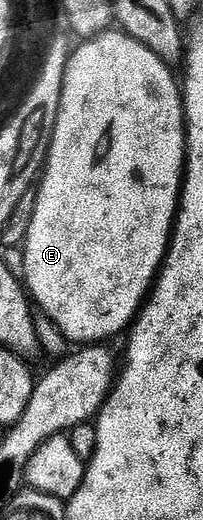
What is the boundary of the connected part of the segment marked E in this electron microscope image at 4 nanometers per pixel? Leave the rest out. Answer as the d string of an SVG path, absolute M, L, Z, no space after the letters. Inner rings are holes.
M121 31L99 33L81 42L78 50L69 54L69 61L63 75L62 98L59 101L57 121L52 126L54 138L49 138L50 158L44 162L44 176L37 186L35 214L32 215L22 253L24 284L32 298L33 304L46 312L46 317L70 341L78 343L102 343L105 337L114 337L133 322L141 310L156 278L162 268L162 262L170 248L172 230L176 214L180 208L182 183L186 168L186 119L184 116L184 97L180 85L174 82L171 66L165 65L148 47L132 39Z

